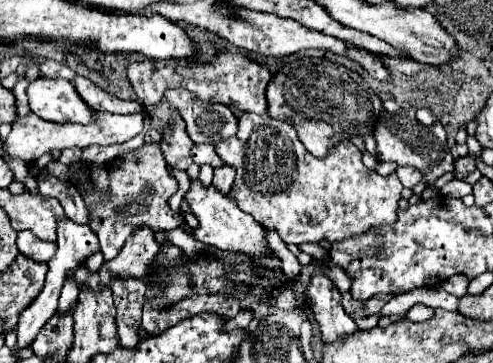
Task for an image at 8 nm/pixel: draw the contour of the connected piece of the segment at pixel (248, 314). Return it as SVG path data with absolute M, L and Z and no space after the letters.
M240 311L234 319L230 319L228 323L226 323L226 331L232 331L232 329L246 329L248 327L248 323L254 319L254 313L252 311Z

